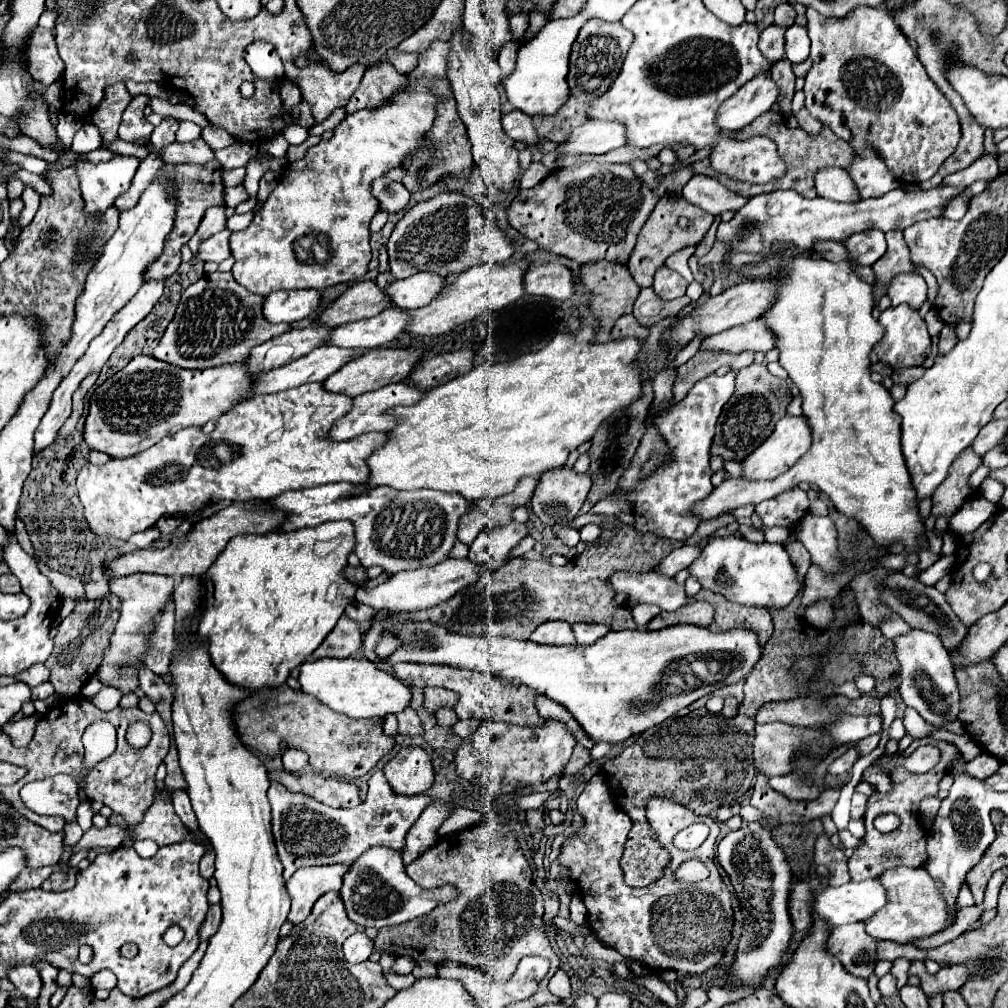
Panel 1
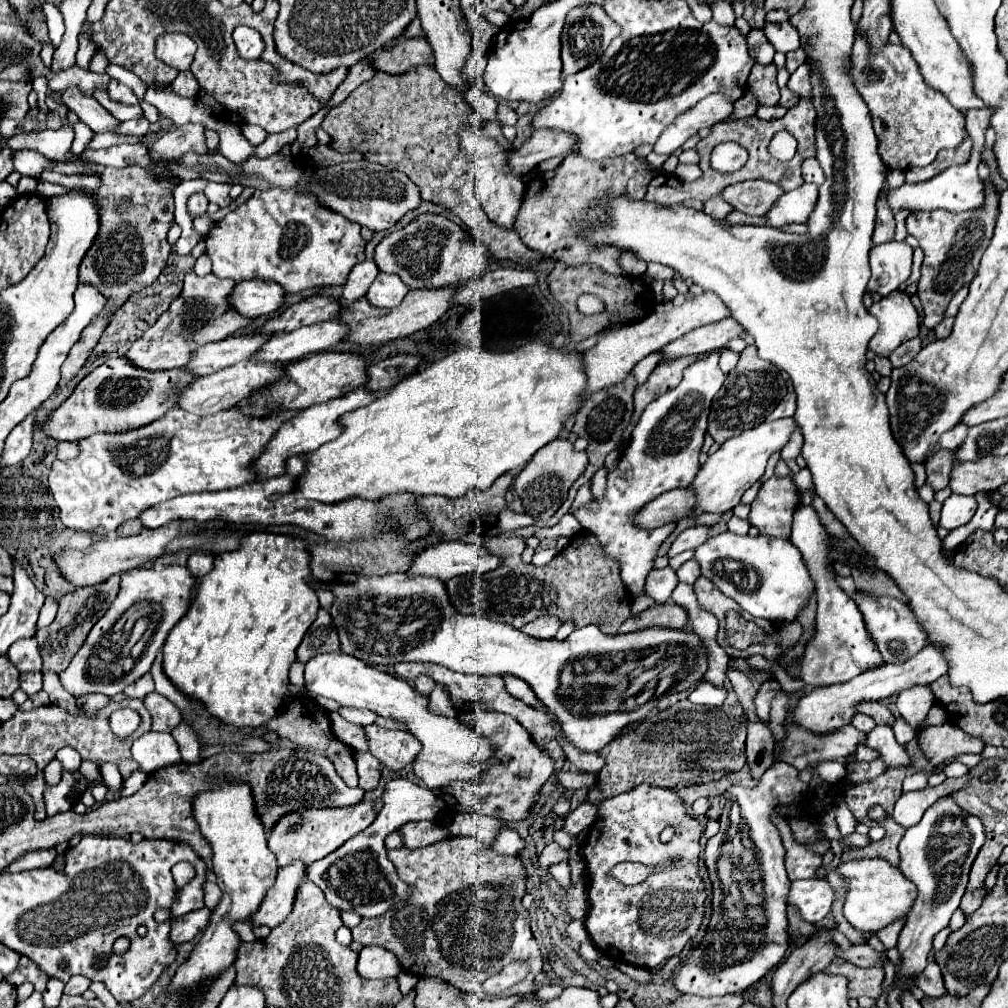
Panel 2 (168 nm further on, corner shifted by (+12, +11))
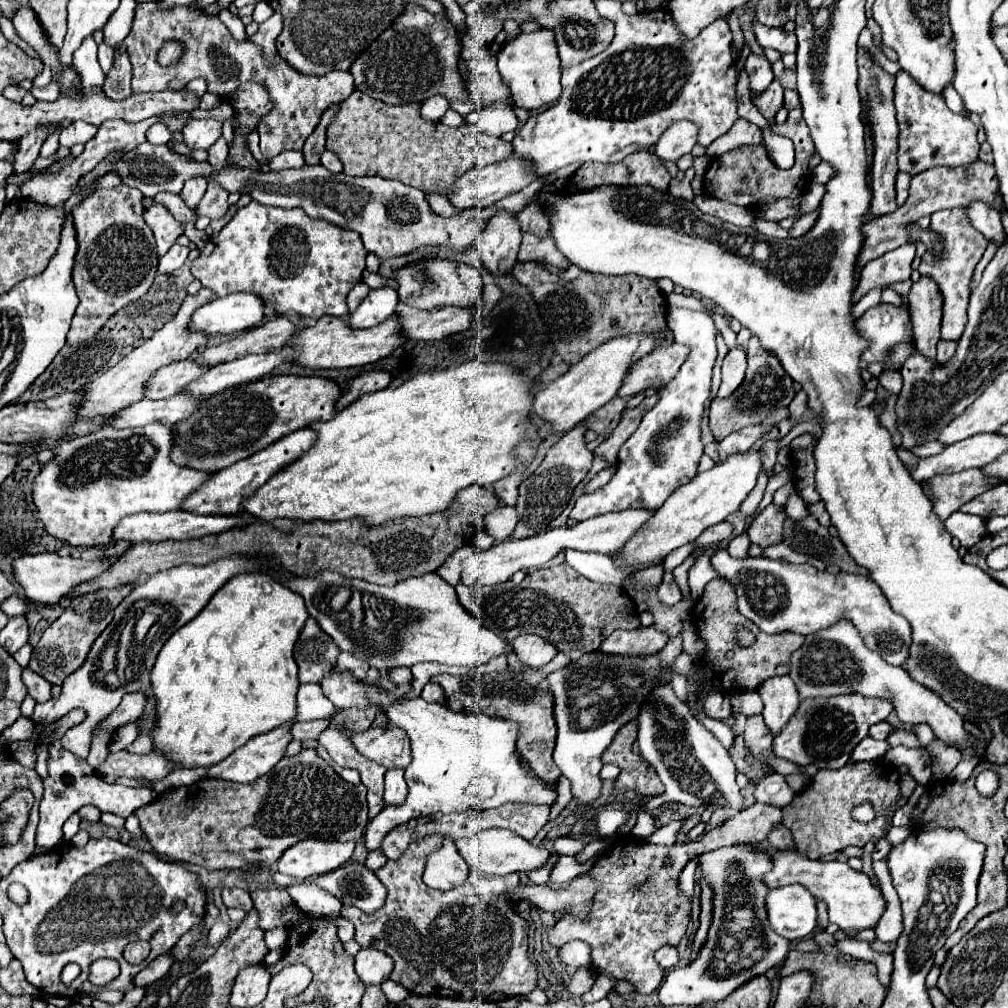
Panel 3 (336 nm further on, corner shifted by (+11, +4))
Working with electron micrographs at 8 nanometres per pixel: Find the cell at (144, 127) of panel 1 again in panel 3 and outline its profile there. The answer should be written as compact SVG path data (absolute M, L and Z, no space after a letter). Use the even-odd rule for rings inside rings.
M118 44L114 50L114 64L112 64L110 72L106 74L102 90L112 100L124 100L124 98L132 96L130 80L132 80L132 64L130 64L124 44Z

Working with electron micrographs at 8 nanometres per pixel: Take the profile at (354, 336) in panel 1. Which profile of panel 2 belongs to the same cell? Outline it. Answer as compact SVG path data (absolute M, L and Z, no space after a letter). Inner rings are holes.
M325 321L301 327L291 333L275 333L253 359L263 361L297 361L305 355L331 349L343 341L343 325L339 321Z

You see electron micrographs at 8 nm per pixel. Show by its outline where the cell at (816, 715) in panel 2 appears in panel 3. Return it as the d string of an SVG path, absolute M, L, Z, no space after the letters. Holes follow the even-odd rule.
M842 694L842 696L832 696L832 698L804 700L804 702L800 702L798 710L788 720L788 724L774 738L772 752L778 758L786 758L786 760L790 760L790 762L794 762L798 766L810 766L810 764L814 764L816 768L838 770L838 768L842 768L842 766L846 766L850 762L852 750L856 748L856 744L860 744L860 740L864 740L868 736L870 726L886 720L886 716L890 712L892 712L892 704L890 702L880 700L880 698L866 698L866 696L858 696L858 694Z

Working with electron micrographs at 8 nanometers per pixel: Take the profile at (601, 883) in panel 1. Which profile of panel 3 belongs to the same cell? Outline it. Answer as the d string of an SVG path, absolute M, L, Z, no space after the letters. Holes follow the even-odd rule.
M754 804L713 828L696 842L652 846L634 840L630 834L616 836L610 850L588 872L598 884L588 918L564 914L564 918L560 918L548 932L550 944L558 948L570 940L582 940L592 948L590 966L596 974L610 976L616 982L626 980L638 994L654 992L662 984L662 966L654 960L654 952L664 944L678 946L690 922L692 902L678 888L678 876L686 862L698 854L722 847L762 844L766 842L770 828L774 828L778 822L782 822L780 808Z

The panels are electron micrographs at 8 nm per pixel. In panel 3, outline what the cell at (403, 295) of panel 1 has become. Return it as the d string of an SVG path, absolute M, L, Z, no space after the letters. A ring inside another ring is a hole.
M390 286L370 290L366 300L354 312L348 314L348 324L350 328L356 328L356 330L372 328L388 320L396 310L396 304L398 304L398 294Z

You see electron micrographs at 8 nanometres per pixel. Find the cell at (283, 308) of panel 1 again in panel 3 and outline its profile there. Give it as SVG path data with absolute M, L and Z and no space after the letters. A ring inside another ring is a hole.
M228 294L212 302L202 304L190 318L188 330L214 334L234 334L246 328L254 328L264 318L264 302L254 294Z

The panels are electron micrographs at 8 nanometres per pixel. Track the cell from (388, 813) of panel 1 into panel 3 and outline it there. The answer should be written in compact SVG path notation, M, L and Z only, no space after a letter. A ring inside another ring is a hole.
M304 840L288 848L278 860L278 872L304 880L314 874L324 874L346 864L354 852L354 842Z

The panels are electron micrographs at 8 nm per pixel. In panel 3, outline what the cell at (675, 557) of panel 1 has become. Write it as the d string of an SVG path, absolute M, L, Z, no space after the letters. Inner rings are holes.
M730 522L714 524L712 528L706 528L706 530L698 536L696 544L698 544L698 548L706 548L706 546L710 546L710 544L718 544L718 542L730 538L730 536L732 536L732 530L734 530L734 528L732 528Z

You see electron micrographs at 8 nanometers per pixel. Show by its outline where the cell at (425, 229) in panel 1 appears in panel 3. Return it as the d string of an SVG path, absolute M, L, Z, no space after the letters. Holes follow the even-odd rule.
M420 260L396 270L396 280L400 284L400 300L412 308L432 310L440 306L470 308L482 305L483 281L480 272L470 264L456 264L450 260Z

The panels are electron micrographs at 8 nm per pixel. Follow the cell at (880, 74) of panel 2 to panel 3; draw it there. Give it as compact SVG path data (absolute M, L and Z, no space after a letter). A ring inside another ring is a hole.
M904 70L896 76L894 86L894 106L896 106L896 120L900 126L898 136L898 168L908 174L920 174L934 166L968 166L978 160L980 144L976 140L978 126L960 114L954 114L942 96L928 92L916 84L912 76Z

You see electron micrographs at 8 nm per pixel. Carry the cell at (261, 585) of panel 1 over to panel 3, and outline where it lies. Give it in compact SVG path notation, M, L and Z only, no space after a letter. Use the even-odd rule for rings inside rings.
M240 574L234 576L232 580L228 580L218 592L216 596L212 596L212 600L206 604L204 612L200 612L200 616L196 616L196 620L190 620L186 626L182 626L178 632L174 632L168 642L162 646L162 650L158 652L158 658L154 662L154 668L150 672L150 684L152 684L152 694L156 698L156 726L150 732L152 744L156 752L162 752L176 768L210 768L214 764L218 764L220 760L224 760L232 750L236 750L238 746L246 744L252 736L270 732L274 728L278 728L280 724L292 720L296 716L296 692L298 692L298 666L294 662L292 656L292 648L298 640L300 628L304 626L308 618L306 606L302 596L298 596L296 592L284 588L282 584L278 584L272 576L266 574Z

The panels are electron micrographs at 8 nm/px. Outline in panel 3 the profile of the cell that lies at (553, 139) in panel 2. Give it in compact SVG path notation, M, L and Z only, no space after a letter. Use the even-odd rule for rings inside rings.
M510 156L510 158L496 162L496 164L488 164L488 166L482 166L482 168L470 168L466 174L456 178L452 190L448 192L448 200L458 210L486 208L488 204L494 204L496 200L522 190L532 180L536 180L536 176L530 172L530 166L526 164L526 160L518 160L516 156Z

